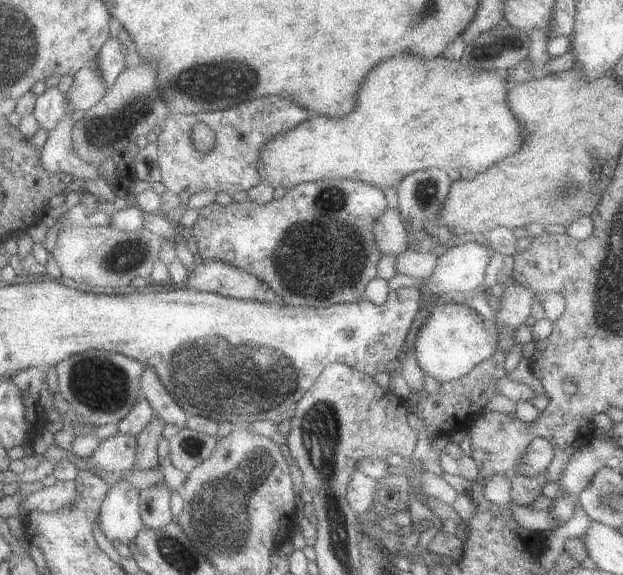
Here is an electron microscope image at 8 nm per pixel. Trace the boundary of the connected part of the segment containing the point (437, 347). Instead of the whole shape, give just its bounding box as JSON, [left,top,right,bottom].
[416,300,497,384]

